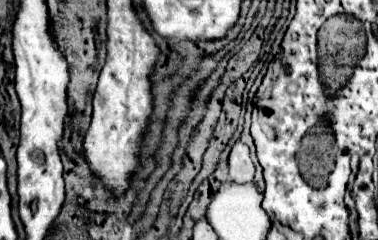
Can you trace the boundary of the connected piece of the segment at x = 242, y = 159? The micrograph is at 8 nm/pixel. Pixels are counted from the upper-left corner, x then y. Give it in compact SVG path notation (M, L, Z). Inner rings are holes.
M236 142L230 152L230 180L236 184L246 184L254 180L254 162L250 160L250 150L246 144Z

